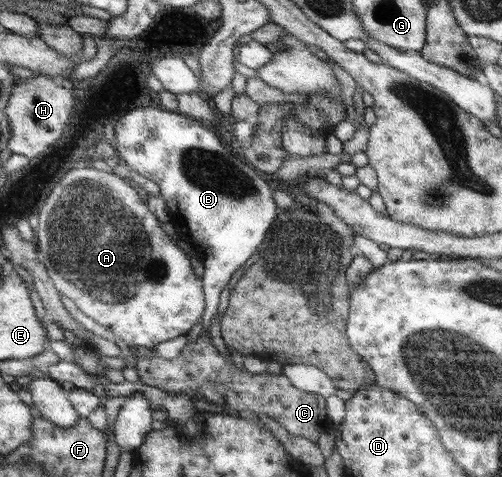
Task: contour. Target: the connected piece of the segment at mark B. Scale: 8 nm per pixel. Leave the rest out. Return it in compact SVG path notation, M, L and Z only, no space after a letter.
M139 107L123 117L114 125L117 152L132 170L155 182L160 188L160 196L166 201L171 215L170 225L196 248L204 265L203 285L206 288L206 313L200 333L209 336L211 319L217 313L219 294L229 283L233 273L243 266L263 243L265 233L274 225L277 204L269 183L265 183L255 169L245 165L239 157L225 149L221 139L209 131L199 121L155 107Z

